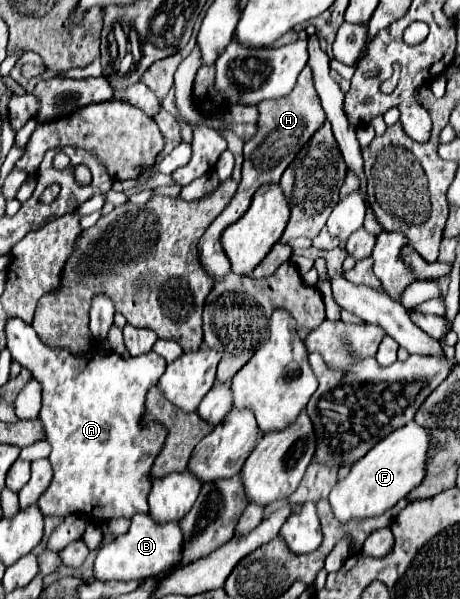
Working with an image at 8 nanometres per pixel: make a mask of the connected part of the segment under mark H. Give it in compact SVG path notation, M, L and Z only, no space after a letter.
M308 66L302 70L302 74L298 76L296 88L280 100L264 100L258 104L258 132L254 138L250 138L244 144L244 166L242 166L242 182L232 198L232 202L224 208L224 212L208 226L208 230L204 232L204 236L198 242L198 254L200 254L200 264L202 268L214 278L220 280L228 274L228 258L220 246L220 234L226 226L230 226L232 222L236 222L236 218L240 218L240 214L244 214L244 210L248 210L254 192L264 186L264 184L272 184L272 182L280 182L282 172L288 168L288 164L296 158L296 154L300 152L300 148L314 136L314 132L320 130L320 126L326 120L320 96L316 94L314 82L312 82L312 72L308 70Z

